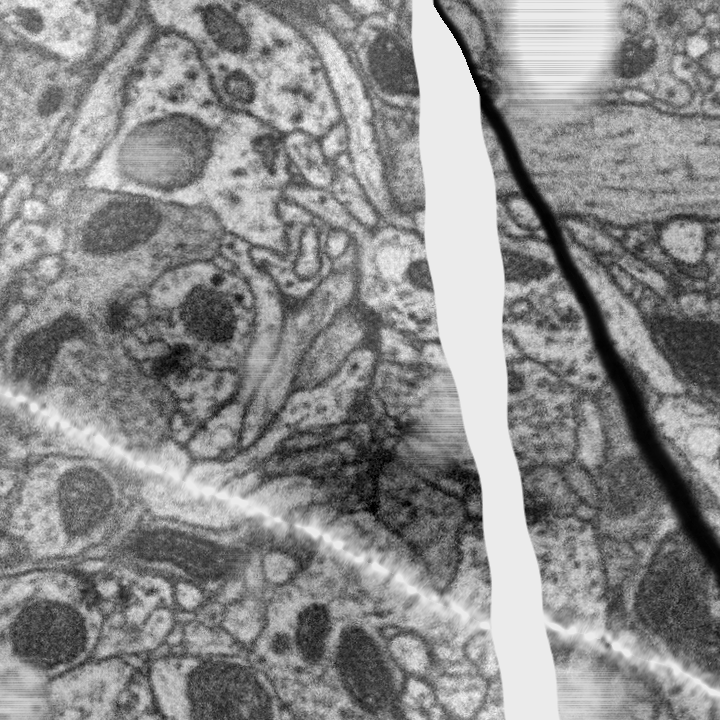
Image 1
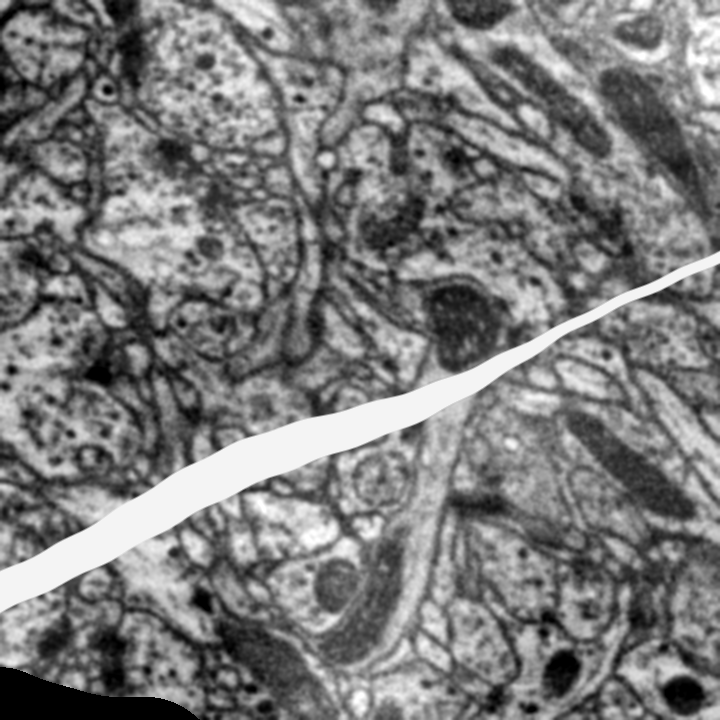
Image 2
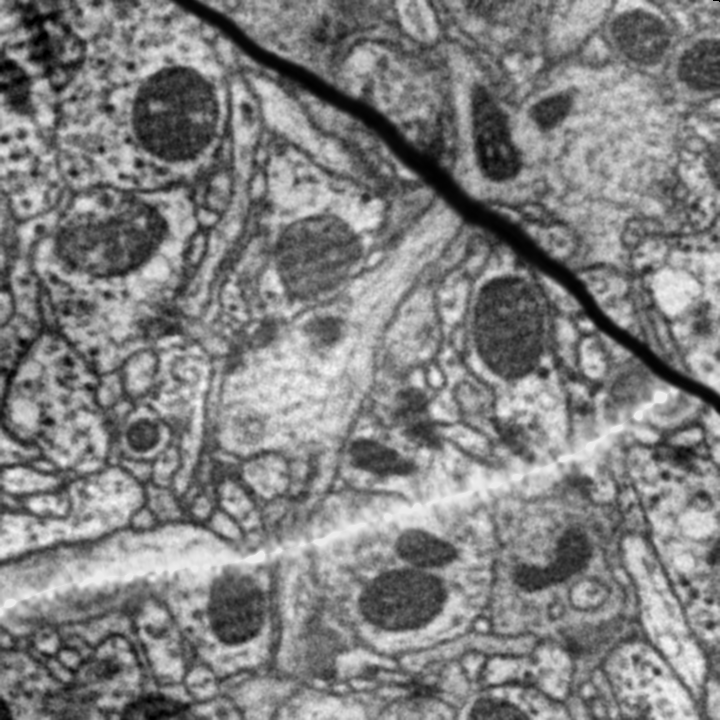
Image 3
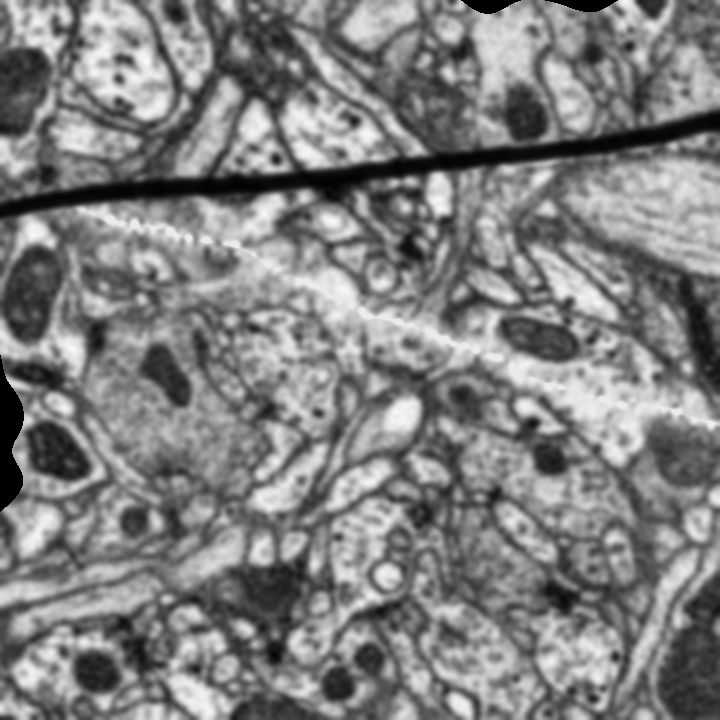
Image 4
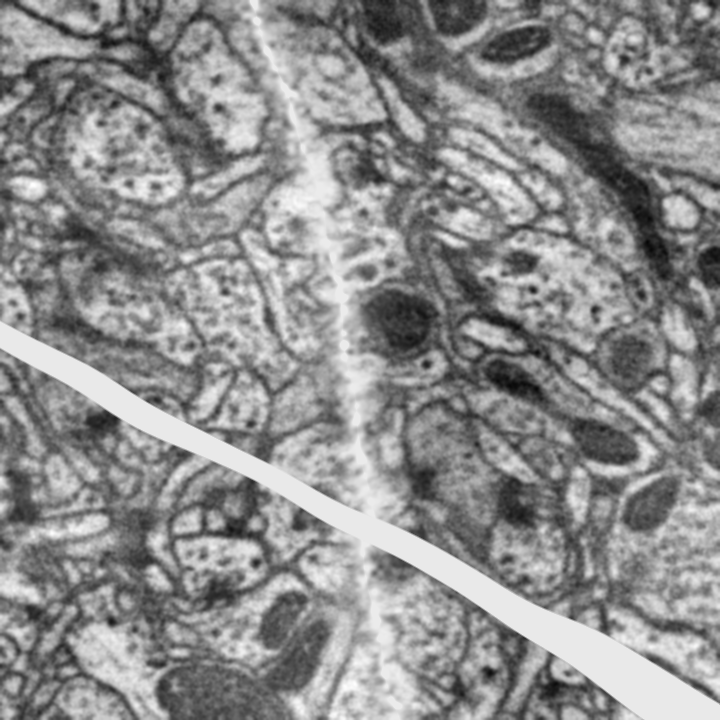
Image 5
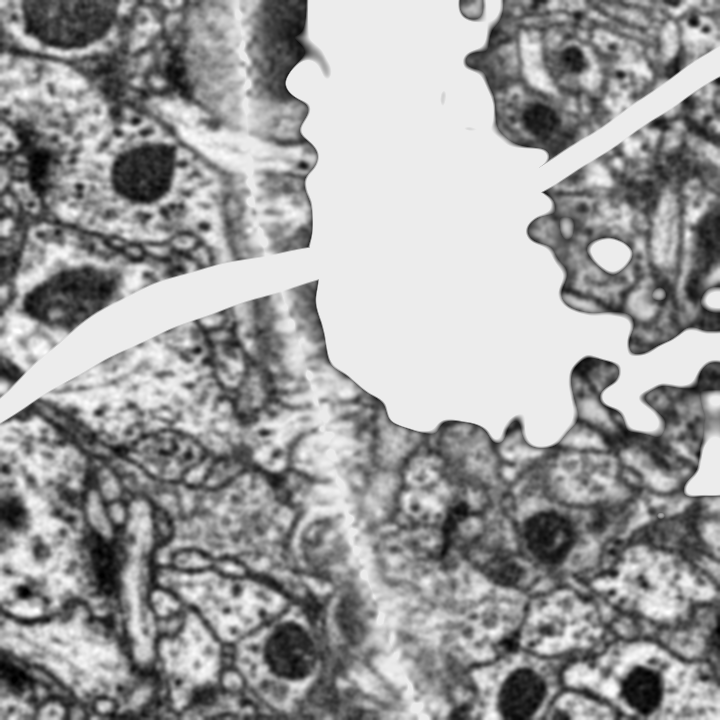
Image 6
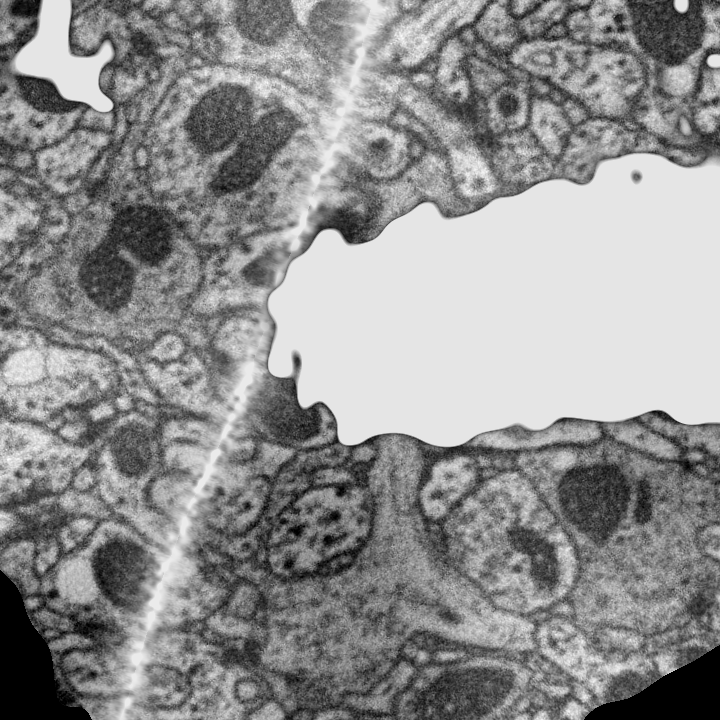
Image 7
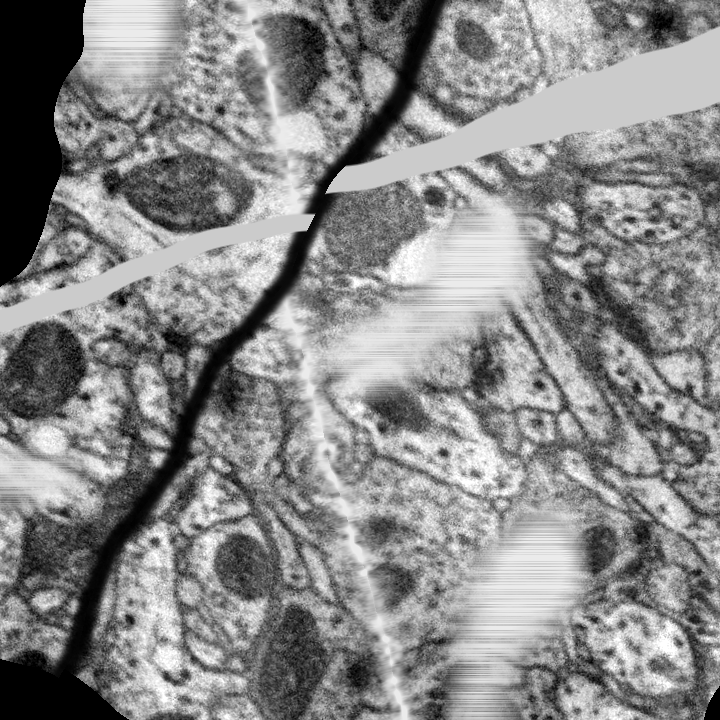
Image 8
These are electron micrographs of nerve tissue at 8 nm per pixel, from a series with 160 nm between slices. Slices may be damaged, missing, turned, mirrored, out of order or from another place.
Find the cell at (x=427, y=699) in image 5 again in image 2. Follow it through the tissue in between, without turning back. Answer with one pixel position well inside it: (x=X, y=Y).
(x=426, y=649)

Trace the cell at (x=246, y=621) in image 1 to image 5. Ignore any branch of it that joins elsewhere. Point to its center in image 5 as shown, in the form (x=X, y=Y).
(x=302, y=474)

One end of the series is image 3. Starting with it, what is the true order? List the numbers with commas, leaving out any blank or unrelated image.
3, 7, 8, 6, 2, 5, 4, 1

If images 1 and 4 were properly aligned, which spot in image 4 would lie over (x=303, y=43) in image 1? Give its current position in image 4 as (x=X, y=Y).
(x=379, y=132)

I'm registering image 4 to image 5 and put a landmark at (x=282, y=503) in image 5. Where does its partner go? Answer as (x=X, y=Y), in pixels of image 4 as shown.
(x=345, y=548)

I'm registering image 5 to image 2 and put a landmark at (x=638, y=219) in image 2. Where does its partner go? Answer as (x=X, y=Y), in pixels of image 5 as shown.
(x=556, y=200)

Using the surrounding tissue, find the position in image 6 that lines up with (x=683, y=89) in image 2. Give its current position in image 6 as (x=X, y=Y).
(x=600, y=119)

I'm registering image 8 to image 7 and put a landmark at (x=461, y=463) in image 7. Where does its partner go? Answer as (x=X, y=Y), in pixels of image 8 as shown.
(x=454, y=119)

